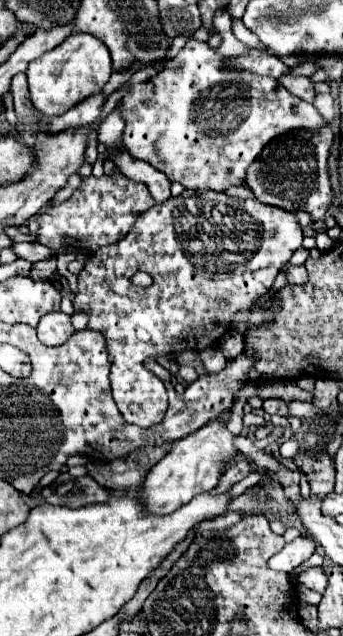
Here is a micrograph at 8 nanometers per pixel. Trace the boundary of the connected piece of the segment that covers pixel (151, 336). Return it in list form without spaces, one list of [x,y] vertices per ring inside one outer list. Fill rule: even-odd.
[[[205,191],[205,193],[197,193],[193,197],[171,197],[167,199],[165,203],[161,205],[153,205],[151,209],[147,209],[145,213],[139,215],[137,223],[131,227],[131,231],[127,233],[127,237],[123,237],[121,241],[113,243],[113,245],[105,245],[105,247],[99,247],[91,259],[87,261],[85,269],[77,275],[77,293],[73,295],[73,307],[75,311],[83,311],[89,315],[89,323],[87,327],[93,329],[93,331],[99,331],[103,337],[105,337],[105,343],[107,343],[107,351],[109,351],[109,357],[111,357],[111,389],[113,389],[113,399],[121,411],[121,415],[129,421],[129,423],[135,423],[139,427],[151,427],[151,425],[157,425],[165,411],[167,411],[167,401],[163,401],[161,405],[155,405],[155,401],[147,403],[145,399],[145,367],[143,367],[143,361],[145,357],[163,357],[163,355],[179,355],[183,351],[203,351],[207,347],[217,347],[219,345],[219,339],[223,339],[229,329],[231,329],[231,321],[233,321],[233,315],[237,311],[247,311],[251,309],[251,305],[265,293],[271,291],[273,287],[273,281],[277,277],[277,273],[281,271],[281,267],[289,261],[289,257],[301,247],[301,241],[303,241],[303,233],[301,233],[301,225],[297,221],[297,217],[293,213],[287,213],[287,211],[281,211],[281,209],[275,209],[275,207],[269,207],[269,205],[263,205],[255,199],[243,199],[239,201],[239,207],[235,207],[231,203],[233,199],[227,197],[225,193],[215,193],[215,191]],[[137,271],[145,271],[153,277],[153,285],[151,287],[135,287],[131,283],[131,277],[137,273]]]

